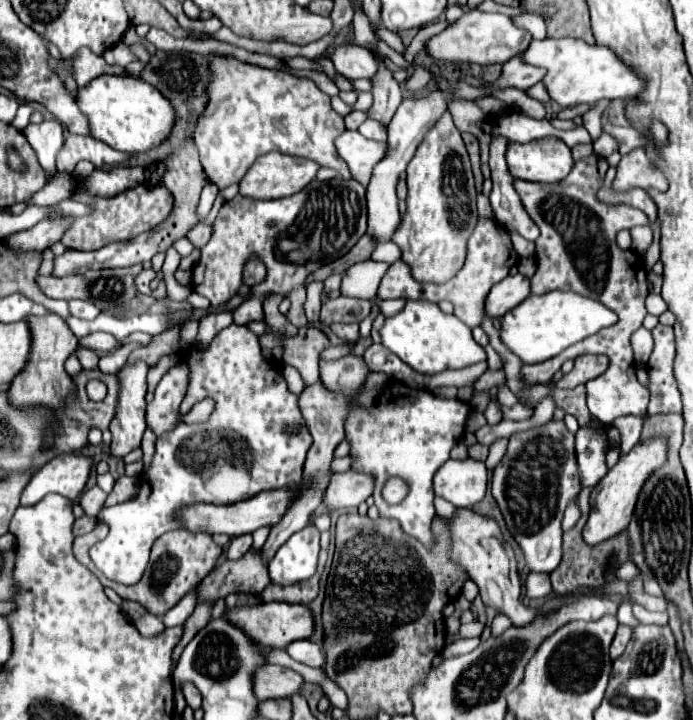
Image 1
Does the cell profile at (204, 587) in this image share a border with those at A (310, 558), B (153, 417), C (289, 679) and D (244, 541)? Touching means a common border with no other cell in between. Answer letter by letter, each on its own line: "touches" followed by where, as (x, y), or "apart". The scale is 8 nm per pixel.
A: touches (268, 574)
B: apart
C: apart
D: touches (236, 559)

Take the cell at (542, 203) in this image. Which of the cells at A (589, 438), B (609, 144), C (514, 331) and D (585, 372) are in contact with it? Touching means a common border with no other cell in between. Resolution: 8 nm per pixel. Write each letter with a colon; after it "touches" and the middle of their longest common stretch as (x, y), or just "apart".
A: touches (601, 422)
B: touches (599, 154)
C: touches (583, 338)
D: touches (595, 354)

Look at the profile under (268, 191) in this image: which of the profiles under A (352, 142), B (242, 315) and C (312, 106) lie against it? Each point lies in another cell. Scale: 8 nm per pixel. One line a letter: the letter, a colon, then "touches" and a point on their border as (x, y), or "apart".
A: apart
B: touches (276, 197)
C: touches (284, 154)

